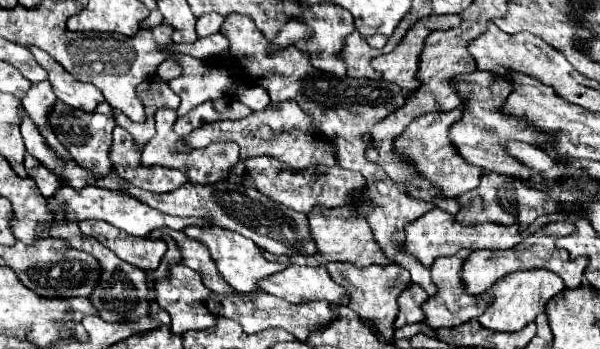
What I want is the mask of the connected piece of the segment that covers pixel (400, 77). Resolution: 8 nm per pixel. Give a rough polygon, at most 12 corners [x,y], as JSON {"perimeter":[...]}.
{"perimeter":[[429,16],[371,66],[401,88],[417,88],[425,38],[461,24],[461,16]]}

